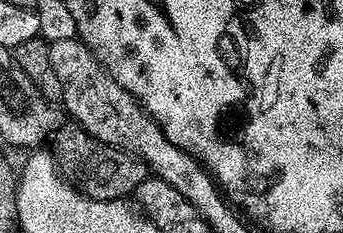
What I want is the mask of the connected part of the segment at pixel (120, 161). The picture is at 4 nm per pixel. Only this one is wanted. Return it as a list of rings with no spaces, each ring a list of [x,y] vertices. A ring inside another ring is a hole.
[[[65,122],[51,137],[51,155],[57,162],[57,171],[73,185],[77,191],[93,200],[120,200],[132,197],[144,180],[147,169],[141,160],[129,156],[118,148],[99,142],[87,130],[76,123]],[[129,196],[129,197],[125,197]]]

